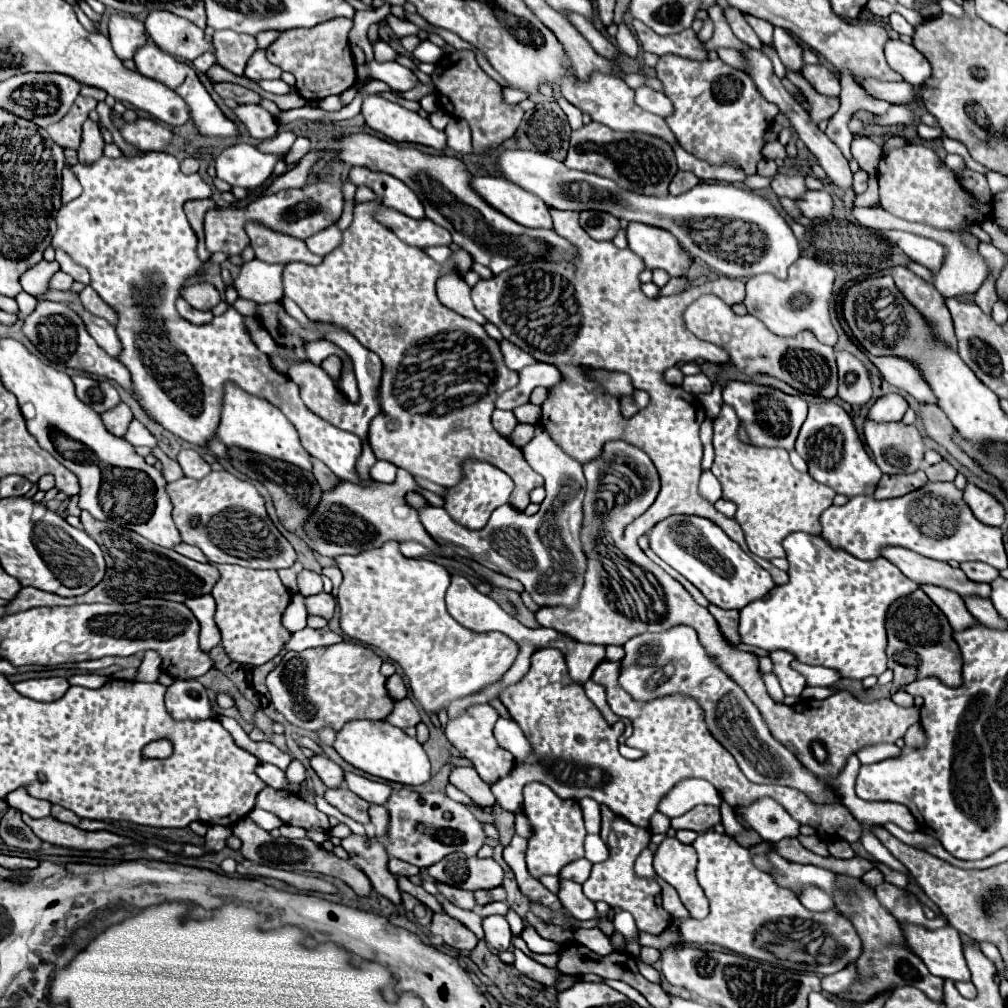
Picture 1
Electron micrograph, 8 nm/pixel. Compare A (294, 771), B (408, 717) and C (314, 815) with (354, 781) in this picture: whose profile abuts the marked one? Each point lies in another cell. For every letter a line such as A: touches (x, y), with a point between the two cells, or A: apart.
A: apart
B: apart
C: apart

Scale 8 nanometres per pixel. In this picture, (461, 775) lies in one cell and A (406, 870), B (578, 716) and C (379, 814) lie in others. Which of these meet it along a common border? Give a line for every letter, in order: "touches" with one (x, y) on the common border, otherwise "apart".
A: apart
B: touches (492, 793)
C: apart

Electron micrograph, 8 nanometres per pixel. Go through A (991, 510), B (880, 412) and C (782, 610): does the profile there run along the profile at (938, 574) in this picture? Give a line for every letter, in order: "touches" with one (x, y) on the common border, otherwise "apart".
A: apart
B: apart
C: touches (900, 570)

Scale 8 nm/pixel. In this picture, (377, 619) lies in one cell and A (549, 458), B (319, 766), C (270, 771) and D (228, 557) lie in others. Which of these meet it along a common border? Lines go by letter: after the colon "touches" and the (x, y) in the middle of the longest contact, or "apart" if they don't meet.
A: touches (416, 558)
B: apart
C: apart
D: apart

